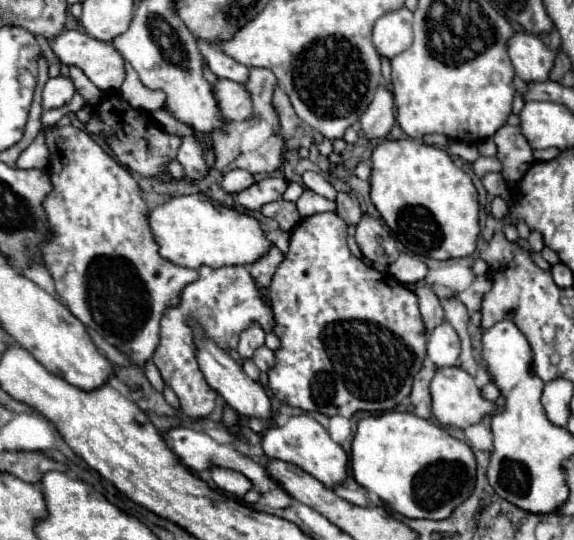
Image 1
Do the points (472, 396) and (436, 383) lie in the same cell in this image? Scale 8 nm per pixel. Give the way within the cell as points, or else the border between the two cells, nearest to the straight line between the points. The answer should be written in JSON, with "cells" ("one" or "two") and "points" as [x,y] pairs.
{"cells":"one","points":[[445,395]]}

